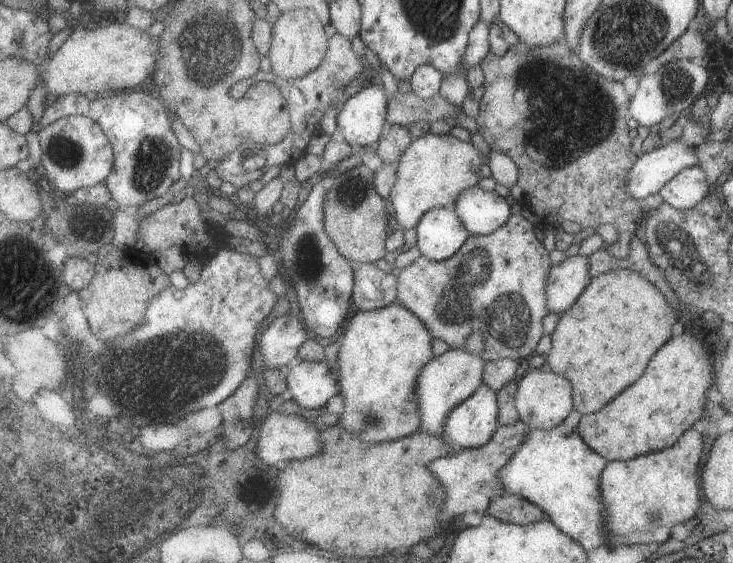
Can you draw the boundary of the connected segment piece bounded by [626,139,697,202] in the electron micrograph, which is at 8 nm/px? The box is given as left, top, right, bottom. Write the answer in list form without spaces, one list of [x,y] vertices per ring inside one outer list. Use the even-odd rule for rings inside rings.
[[[679,139],[650,152],[640,153],[634,167],[626,175],[627,193],[642,202],[647,196],[659,193],[681,168],[695,167],[695,162],[695,149]]]

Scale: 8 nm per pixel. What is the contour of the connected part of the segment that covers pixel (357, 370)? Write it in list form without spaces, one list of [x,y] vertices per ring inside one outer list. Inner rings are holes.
[[[396,303],[371,311],[358,311],[350,320],[342,336],[339,350],[339,378],[344,397],[345,410],[339,415],[338,424],[368,443],[383,443],[400,440],[419,432],[422,416],[416,389],[424,367],[434,360],[433,334],[410,309]]]

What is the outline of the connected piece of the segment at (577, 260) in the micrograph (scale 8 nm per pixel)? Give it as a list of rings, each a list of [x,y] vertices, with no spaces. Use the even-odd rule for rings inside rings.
[[[576,255],[561,264],[553,264],[549,284],[547,284],[547,308],[551,313],[562,315],[571,309],[583,288],[589,283],[589,260]]]

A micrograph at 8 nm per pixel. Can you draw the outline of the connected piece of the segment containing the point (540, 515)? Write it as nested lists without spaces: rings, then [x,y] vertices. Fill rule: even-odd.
[[[509,492],[501,498],[494,498],[494,502],[487,510],[487,514],[506,523],[516,525],[530,525],[547,518],[546,512],[534,502],[521,495]]]

